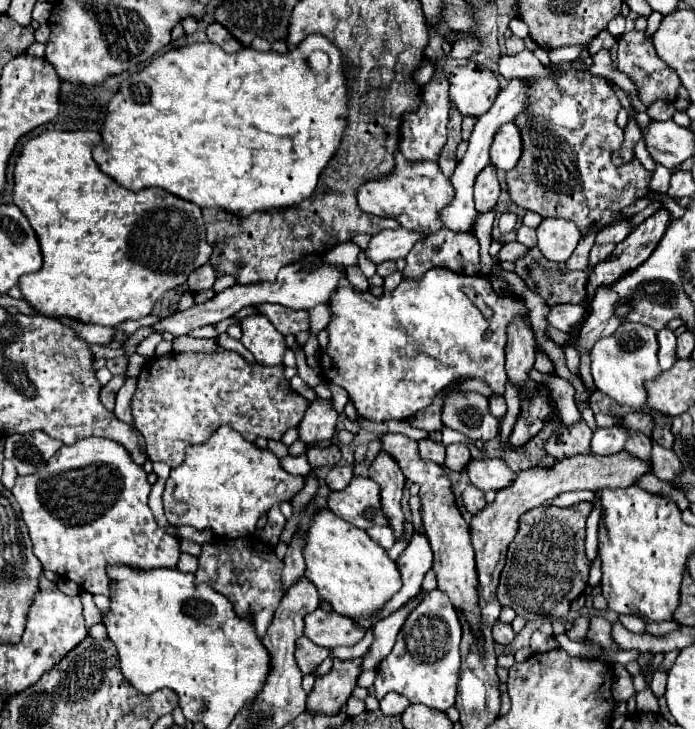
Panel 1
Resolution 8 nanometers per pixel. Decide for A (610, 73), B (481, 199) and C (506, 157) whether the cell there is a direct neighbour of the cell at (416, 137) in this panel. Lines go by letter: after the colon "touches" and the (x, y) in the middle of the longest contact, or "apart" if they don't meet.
A: apart
B: apart
C: apart

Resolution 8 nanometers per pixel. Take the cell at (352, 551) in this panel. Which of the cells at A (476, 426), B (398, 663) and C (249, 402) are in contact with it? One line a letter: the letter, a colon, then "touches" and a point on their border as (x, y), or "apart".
A: apart
B: apart
C: apart

